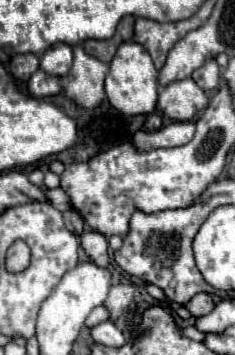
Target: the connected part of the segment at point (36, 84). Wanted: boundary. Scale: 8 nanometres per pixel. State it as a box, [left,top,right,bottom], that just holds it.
[27,69,61,97]

